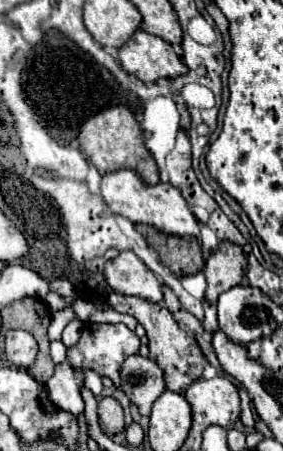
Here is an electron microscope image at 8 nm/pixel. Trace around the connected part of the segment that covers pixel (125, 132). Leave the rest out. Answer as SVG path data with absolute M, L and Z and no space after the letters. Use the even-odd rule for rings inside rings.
M115 105L115 107L103 109L95 117L91 117L81 127L79 141L83 145L83 153L91 159L91 163L97 167L97 171L101 175L121 169L121 167L129 167L129 169L135 169L141 175L141 179L145 179L145 183L159 181L159 167L143 143L143 131L137 123L137 119L133 117L133 113L127 107Z

